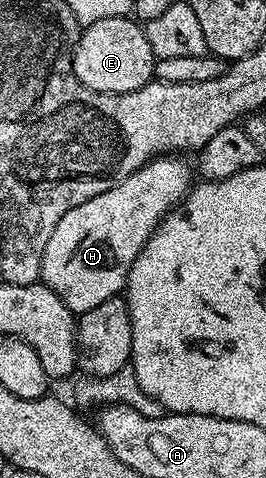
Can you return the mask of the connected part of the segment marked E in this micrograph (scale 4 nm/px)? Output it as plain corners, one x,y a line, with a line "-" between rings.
118,16
101,18
101,22
88,24
80,31
73,54
73,70
89,90
125,94
151,83
156,61
146,31
131,16

